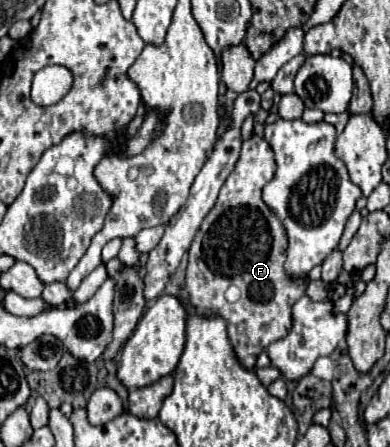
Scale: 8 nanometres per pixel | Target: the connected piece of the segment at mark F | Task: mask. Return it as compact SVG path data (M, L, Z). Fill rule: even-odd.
M252 135L248 141L242 143L240 159L234 167L234 171L224 181L218 201L214 209L204 217L190 249L188 249L188 267L186 267L186 293L188 303L194 307L198 315L216 315L226 321L228 337L234 349L234 355L238 357L240 365L244 369L254 369L258 355L274 341L282 339L292 323L292 305L304 295L306 279L292 281L284 273L284 227L276 217L272 217L272 211L262 201L262 189L272 179L276 171L274 153L272 147L258 135ZM230 285L236 285L240 289L240 299L236 303L228 303L224 293Z

